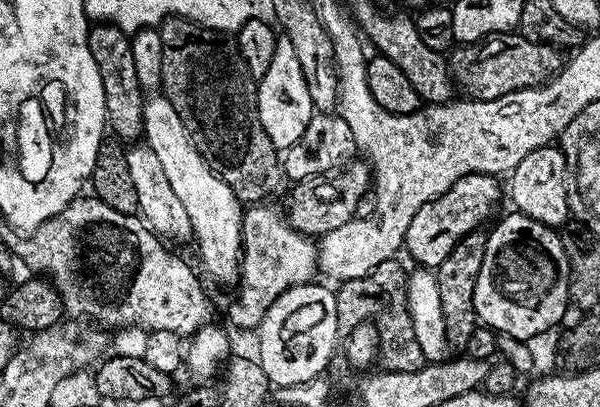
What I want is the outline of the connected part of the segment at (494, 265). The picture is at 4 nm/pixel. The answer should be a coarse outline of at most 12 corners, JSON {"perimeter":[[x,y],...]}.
{"perimeter":[[511,210],[487,232],[480,325],[531,342],[569,309],[556,229]]}

